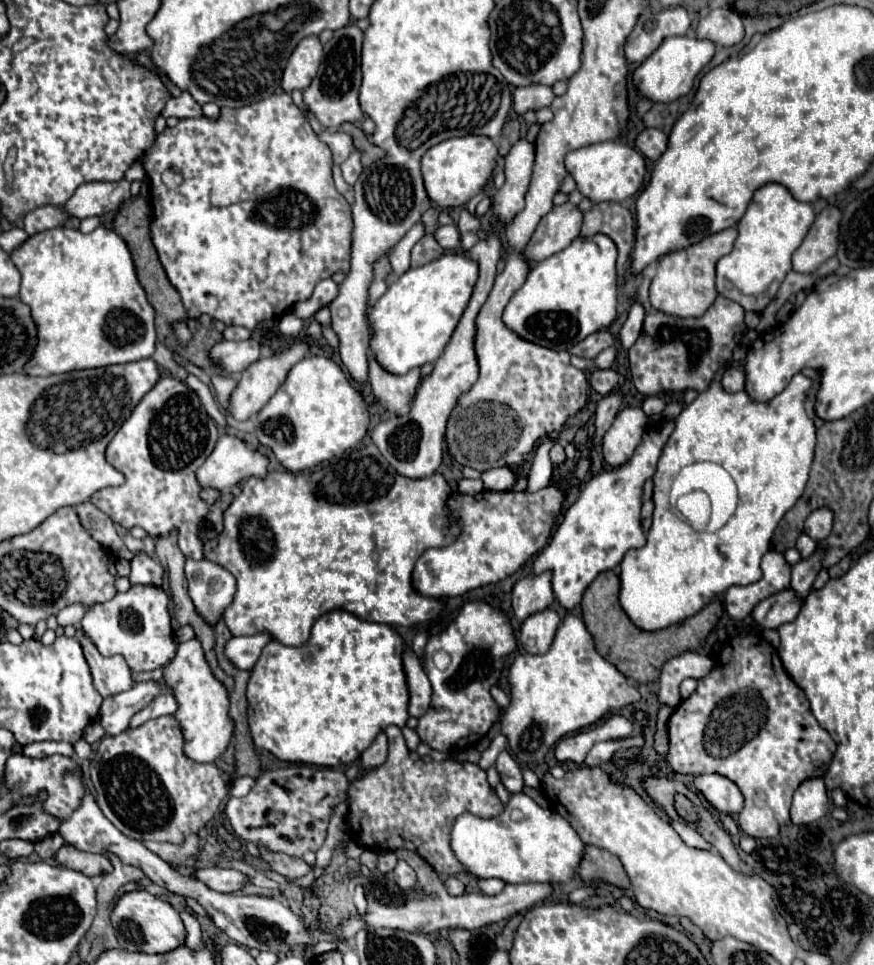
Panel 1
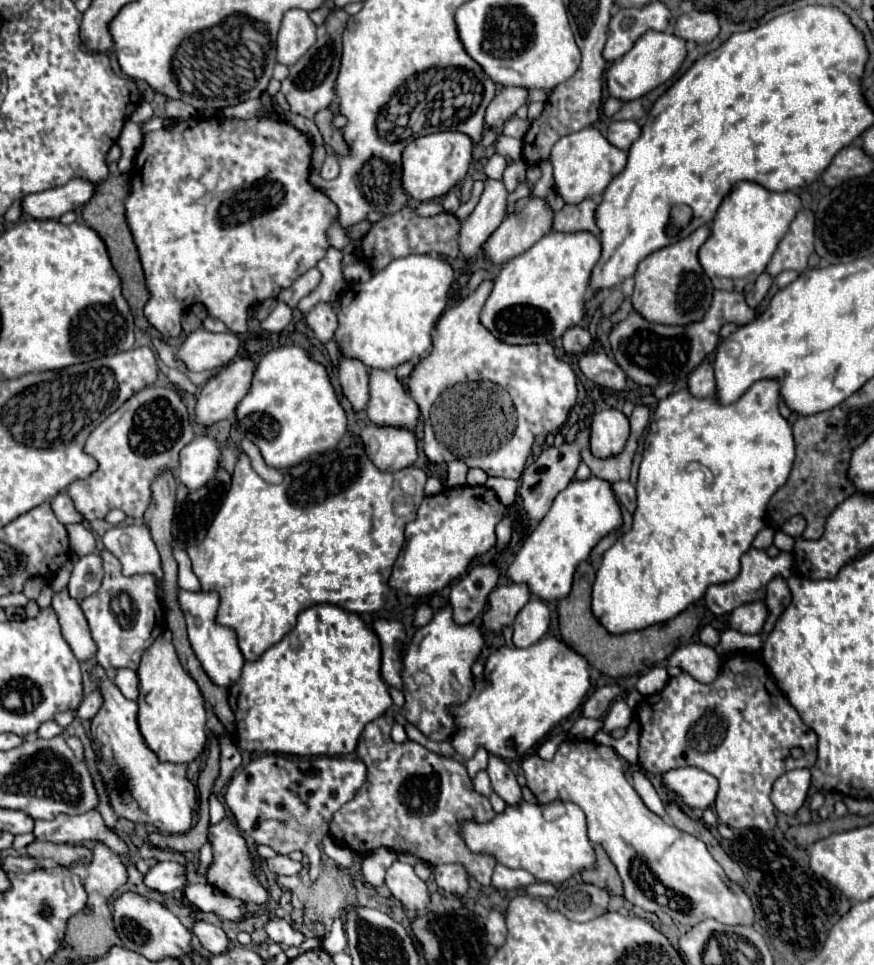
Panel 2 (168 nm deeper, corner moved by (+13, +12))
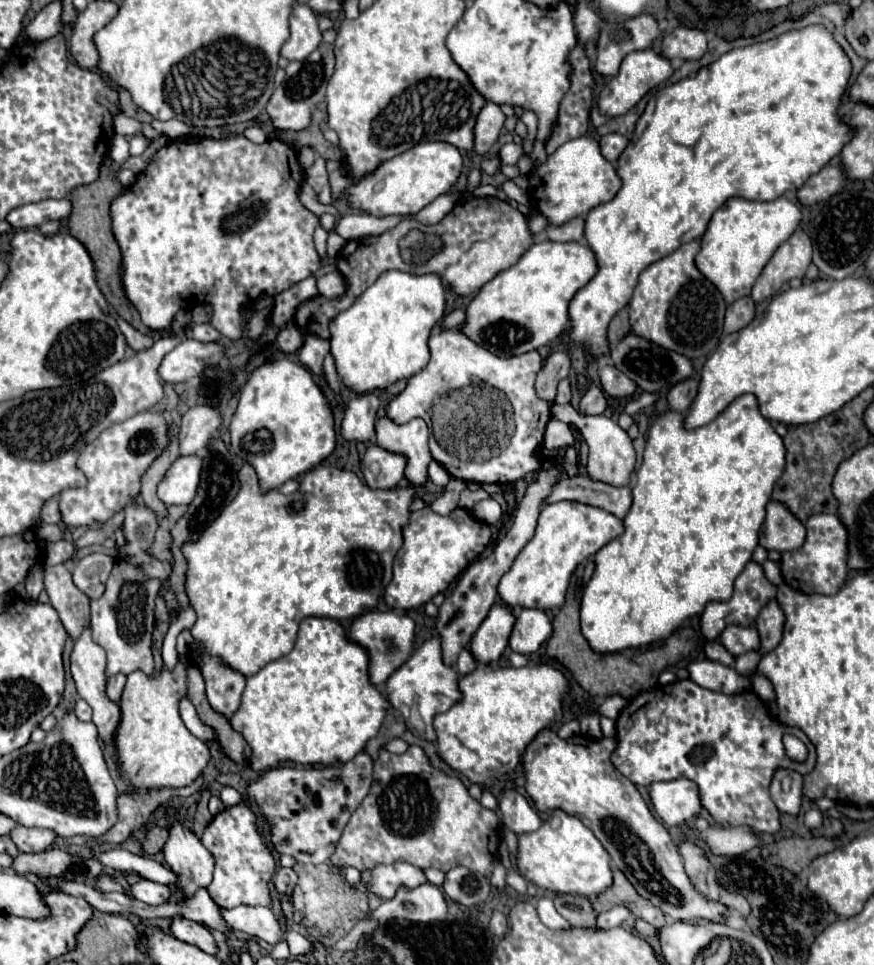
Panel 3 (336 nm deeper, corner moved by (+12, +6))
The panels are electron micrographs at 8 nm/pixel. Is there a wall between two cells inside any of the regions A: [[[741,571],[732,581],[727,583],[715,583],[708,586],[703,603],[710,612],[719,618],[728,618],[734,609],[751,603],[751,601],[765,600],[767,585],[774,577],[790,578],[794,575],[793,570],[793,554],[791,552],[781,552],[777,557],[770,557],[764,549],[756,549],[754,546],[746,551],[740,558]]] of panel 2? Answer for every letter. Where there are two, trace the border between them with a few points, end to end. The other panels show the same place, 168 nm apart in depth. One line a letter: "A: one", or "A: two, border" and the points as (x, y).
A: one

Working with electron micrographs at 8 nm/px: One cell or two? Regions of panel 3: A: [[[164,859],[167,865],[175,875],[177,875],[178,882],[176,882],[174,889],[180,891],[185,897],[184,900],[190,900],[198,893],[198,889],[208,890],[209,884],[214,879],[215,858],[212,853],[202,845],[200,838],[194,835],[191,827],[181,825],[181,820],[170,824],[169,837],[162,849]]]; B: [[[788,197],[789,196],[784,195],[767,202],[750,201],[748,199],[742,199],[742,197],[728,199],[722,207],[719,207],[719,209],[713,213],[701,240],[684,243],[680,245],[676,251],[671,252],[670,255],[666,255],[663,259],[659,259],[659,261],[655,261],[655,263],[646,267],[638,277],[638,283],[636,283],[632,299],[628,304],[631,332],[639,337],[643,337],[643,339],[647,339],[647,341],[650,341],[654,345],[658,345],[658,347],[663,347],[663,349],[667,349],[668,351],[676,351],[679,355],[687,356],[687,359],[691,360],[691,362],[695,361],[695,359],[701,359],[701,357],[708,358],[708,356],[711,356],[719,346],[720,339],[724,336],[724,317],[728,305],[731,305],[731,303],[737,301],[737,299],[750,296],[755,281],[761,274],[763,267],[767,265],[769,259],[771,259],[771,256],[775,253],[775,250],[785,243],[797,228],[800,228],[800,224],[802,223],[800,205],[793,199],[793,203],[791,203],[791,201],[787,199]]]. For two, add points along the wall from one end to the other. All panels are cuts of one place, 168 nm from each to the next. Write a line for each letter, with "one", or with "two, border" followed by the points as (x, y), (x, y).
A: one
B: two, border (700, 240), (699, 249), (694, 257), (694, 265), (720, 292), (728, 304)

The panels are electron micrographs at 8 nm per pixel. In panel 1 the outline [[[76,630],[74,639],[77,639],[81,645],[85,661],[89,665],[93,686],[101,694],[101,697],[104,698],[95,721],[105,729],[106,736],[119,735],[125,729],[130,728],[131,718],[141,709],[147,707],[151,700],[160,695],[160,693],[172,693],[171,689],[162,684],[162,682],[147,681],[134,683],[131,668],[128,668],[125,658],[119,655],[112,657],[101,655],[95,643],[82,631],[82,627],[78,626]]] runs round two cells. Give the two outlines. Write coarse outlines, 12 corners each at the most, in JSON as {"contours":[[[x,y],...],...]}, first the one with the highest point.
{"contours":[[[78,626],[93,686],[101,697],[131,689],[134,681],[125,658],[101,655]],[[162,682],[134,683],[104,697],[95,721],[106,736],[130,728],[131,718],[160,693]]]}

